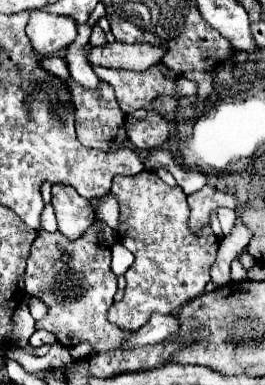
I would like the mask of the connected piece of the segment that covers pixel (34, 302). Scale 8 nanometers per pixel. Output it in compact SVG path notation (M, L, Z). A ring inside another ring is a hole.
M28 295L28 305L30 305L30 313L32 313L32 317L38 321L38 319L42 319L44 315L46 315L46 311L48 311L48 307L40 301L40 299L36 299L36 297L30 297Z

